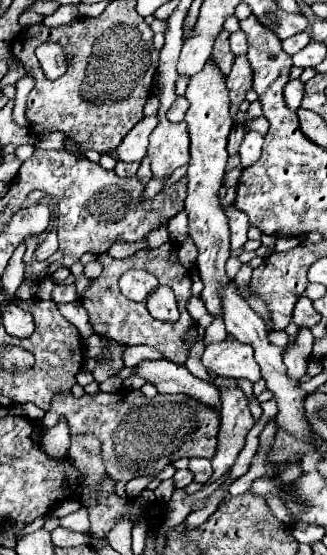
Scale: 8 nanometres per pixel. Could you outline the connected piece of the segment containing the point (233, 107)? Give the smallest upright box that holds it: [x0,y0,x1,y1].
[226,56,252,118]

